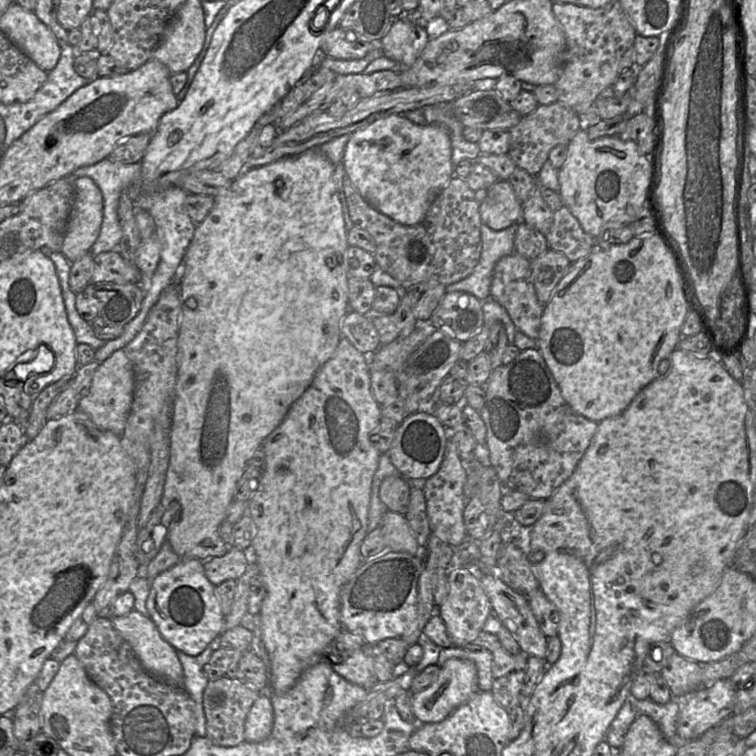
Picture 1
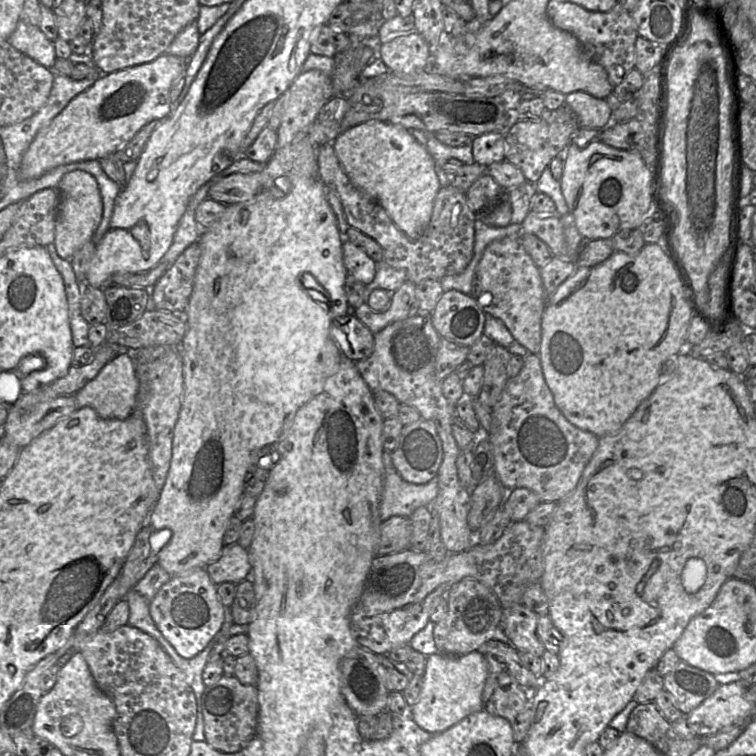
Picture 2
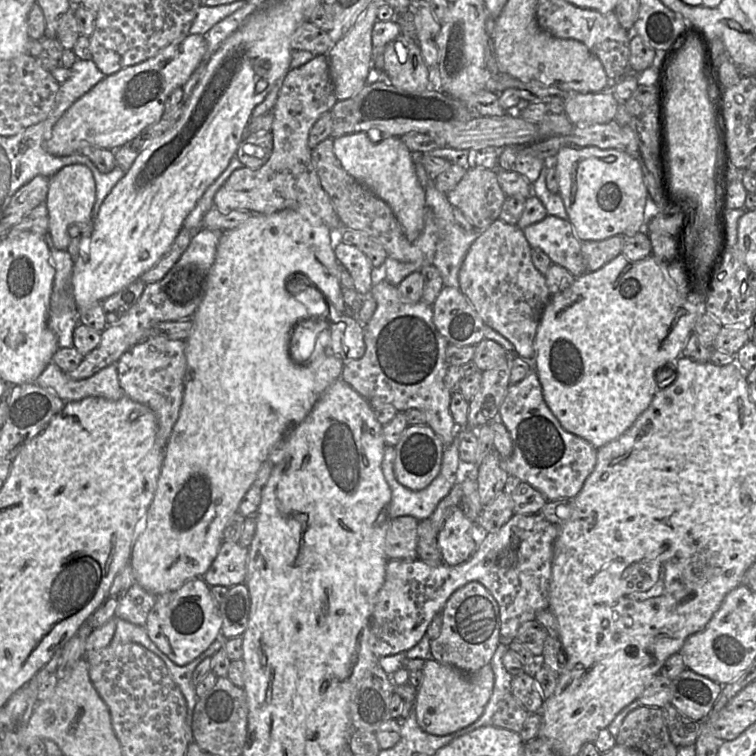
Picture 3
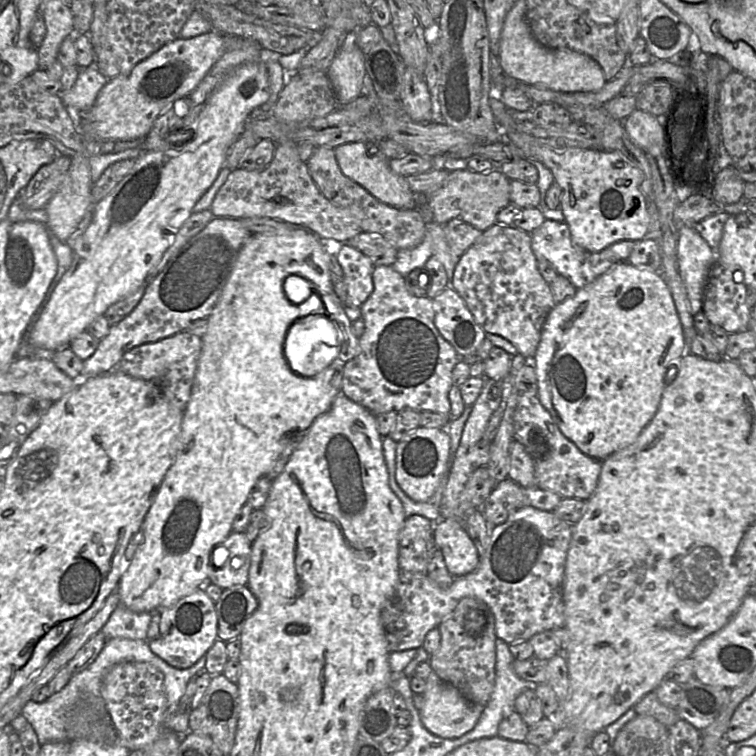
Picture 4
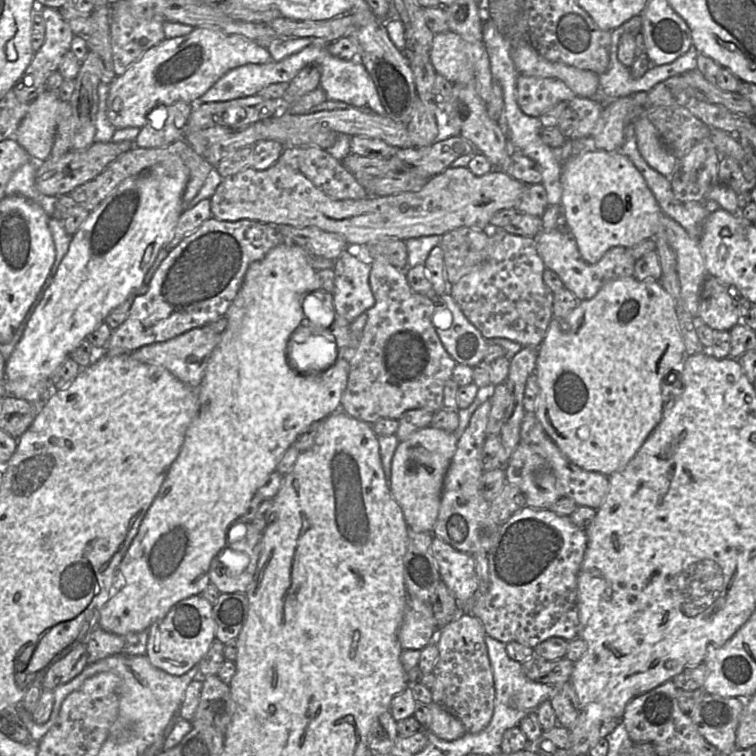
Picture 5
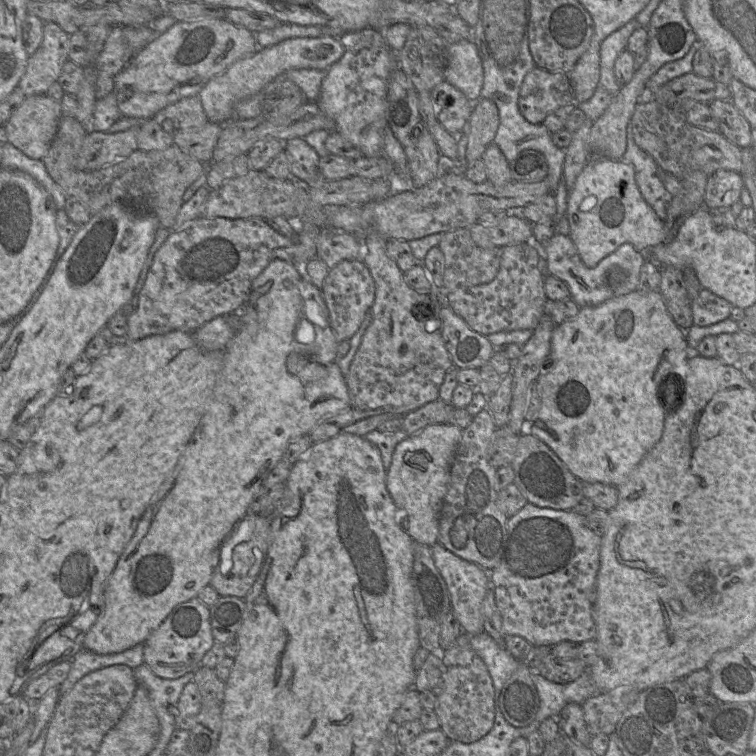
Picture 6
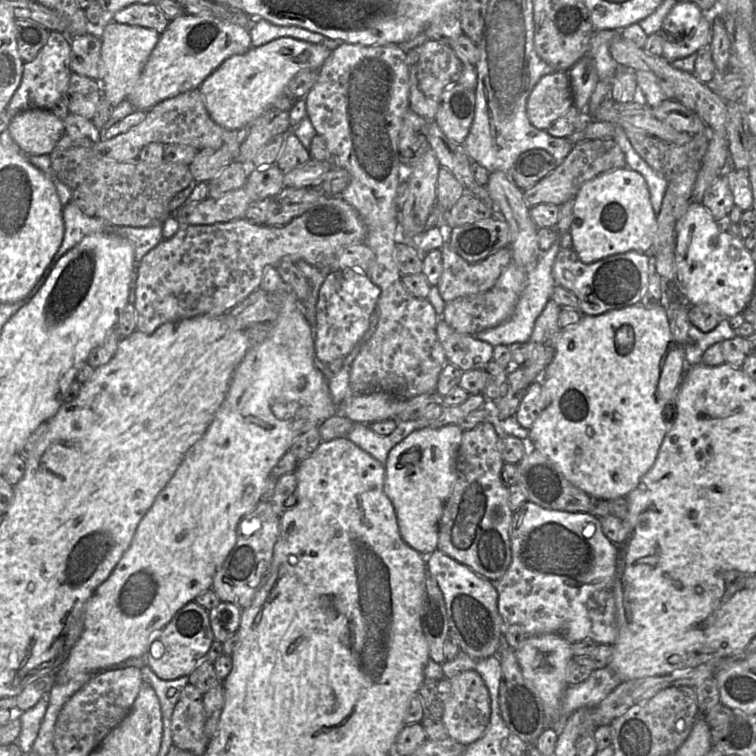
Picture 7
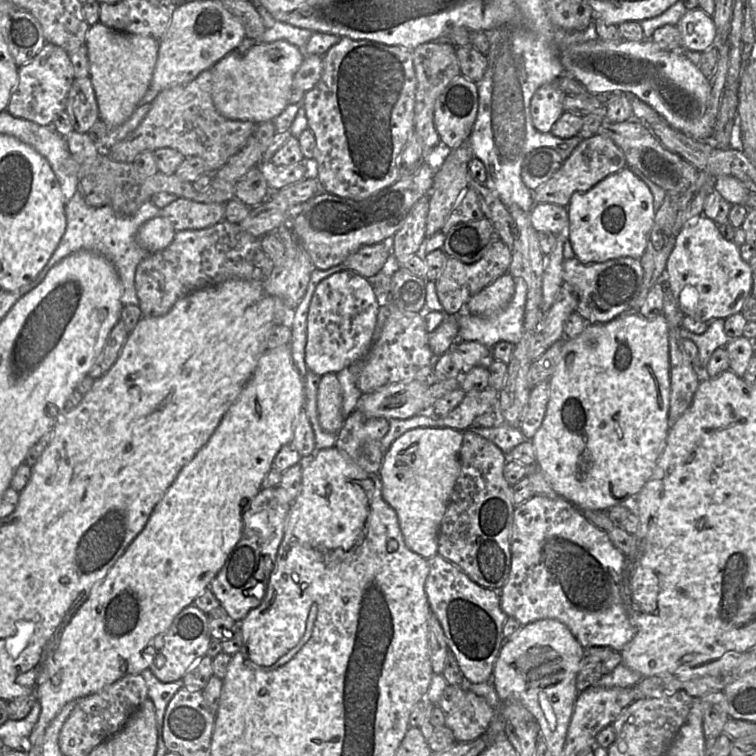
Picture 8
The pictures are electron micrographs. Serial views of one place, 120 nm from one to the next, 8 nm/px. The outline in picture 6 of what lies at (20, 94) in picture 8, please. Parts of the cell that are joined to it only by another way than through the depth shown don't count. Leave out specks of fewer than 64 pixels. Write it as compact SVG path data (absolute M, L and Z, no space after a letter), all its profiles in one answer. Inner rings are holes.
M44 23L43 31L41 45L28 58L26 71L17 86L26 97L45 95L69 59L70 35L56 23Z

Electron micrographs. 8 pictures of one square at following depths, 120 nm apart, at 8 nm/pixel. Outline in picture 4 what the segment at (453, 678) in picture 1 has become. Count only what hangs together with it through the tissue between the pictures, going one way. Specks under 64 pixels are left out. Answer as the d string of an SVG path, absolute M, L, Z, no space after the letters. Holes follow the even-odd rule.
M433 670L426 679L423 696L424 705L419 710L423 726L435 736L446 739L459 738L473 729L485 708L468 701L456 687L441 680Z

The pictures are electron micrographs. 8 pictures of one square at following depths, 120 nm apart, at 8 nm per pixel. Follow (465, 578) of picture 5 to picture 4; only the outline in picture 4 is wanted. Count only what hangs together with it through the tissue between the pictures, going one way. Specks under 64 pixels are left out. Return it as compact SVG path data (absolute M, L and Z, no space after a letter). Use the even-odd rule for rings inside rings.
M441 519L434 525L433 536L453 577L466 575L478 567L477 549L460 520Z

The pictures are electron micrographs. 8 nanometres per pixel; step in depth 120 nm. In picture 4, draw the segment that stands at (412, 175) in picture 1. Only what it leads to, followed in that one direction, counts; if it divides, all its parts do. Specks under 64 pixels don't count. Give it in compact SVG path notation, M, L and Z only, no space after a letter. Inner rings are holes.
M350 142L337 146L334 151L343 174L379 201L402 210L418 207L417 195L411 191L406 177L394 173L389 166L389 159L379 154L371 145L365 142Z

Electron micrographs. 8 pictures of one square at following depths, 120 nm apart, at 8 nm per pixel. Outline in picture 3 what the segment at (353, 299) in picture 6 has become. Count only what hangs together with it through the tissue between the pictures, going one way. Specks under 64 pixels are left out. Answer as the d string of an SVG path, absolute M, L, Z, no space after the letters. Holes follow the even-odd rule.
M340 240L335 248L335 256L350 273L354 289L362 296L370 294L373 266L368 257L358 247Z

